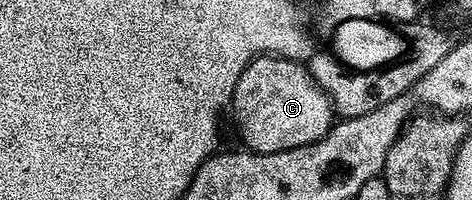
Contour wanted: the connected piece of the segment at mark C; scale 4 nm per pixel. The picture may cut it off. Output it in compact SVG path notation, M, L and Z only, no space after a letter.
M261 56L252 63L248 63L244 75L240 75L240 83L236 83L233 109L234 121L238 124L238 133L242 136L243 143L246 144L243 146L252 153L288 151L292 147L304 147L308 143L316 143L336 121L330 98L314 82L309 68L301 61L289 61L288 58L277 56Z

